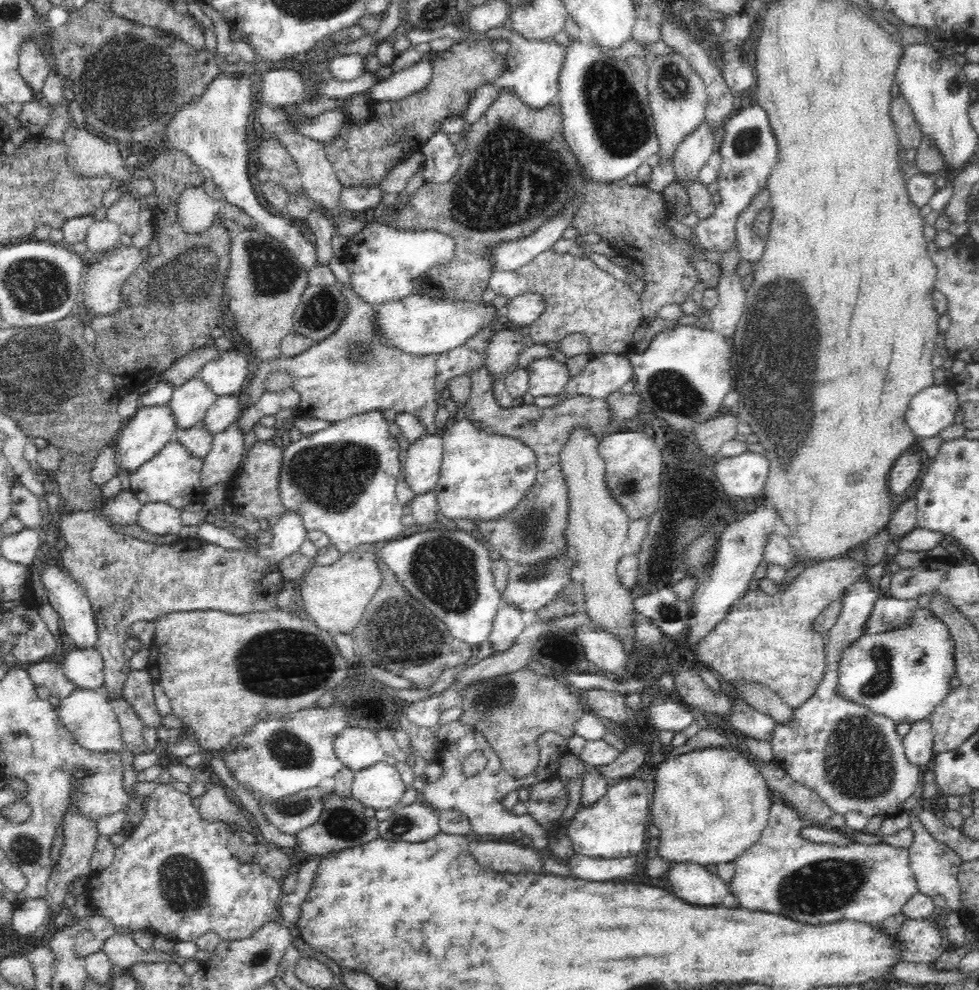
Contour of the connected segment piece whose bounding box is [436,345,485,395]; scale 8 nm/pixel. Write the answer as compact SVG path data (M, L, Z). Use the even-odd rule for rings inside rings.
M465 345L458 346L455 350L440 355L436 364L436 391L438 391L438 394L440 395L454 378L463 375L470 376L478 371L483 366L484 360L484 355L467 348Z

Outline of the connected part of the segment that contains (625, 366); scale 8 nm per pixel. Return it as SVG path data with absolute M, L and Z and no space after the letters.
M630 350L622 354L606 353L592 356L580 374L571 378L564 388L565 395L606 398L632 381L634 369L630 363Z

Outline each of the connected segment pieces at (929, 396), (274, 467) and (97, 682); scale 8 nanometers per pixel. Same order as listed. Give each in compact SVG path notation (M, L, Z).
M951 383L932 385L911 398L905 419L916 437L930 438L953 425L959 409L960 401Z
M257 441L256 444L248 450L248 456L245 457L245 461L241 466L241 471L234 476L231 481L228 481L224 494L225 502L229 502L234 508L240 510L242 516L245 516L248 519L251 518L251 520L256 521L256 518L268 519L269 516L279 518L285 510L279 497L279 476L282 459L283 450L280 443Z
M95 648L70 650L64 660L64 676L78 689L100 690L104 682L104 661Z

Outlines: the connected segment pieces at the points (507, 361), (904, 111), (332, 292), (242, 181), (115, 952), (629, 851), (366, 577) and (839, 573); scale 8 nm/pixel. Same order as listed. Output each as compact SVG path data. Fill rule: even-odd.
M500 330L495 334L490 332L488 348L485 350L486 371L494 375L493 395L502 408L514 406L514 398L506 389L505 379L510 371L516 369L520 354L530 345L530 339L526 339L520 330Z
M902 96L893 98L890 114L899 136L900 147L905 150L917 149L923 137L922 129L917 124L910 105Z
M308 285L294 312L293 333L310 338L316 345L340 328L346 314L348 307L337 288Z
M220 73L204 90L202 97L194 103L184 105L178 110L166 126L165 150L180 151L188 155L213 181L220 190L222 200L241 208L251 216L260 230L278 239L289 248L299 263L306 270L312 270L318 259L315 246L310 243L311 235L307 227L295 222L292 218L277 216L260 205L250 179L248 178L248 147L246 141L246 125L248 116L256 107L256 95L252 92L251 79L232 77L228 73Z
M114 935L106 939L103 944L103 951L109 956L108 960L115 969L126 971L130 966L138 962L154 963L181 963L173 952L153 951L142 949L134 943L130 935Z
M639 775L610 784L608 791L592 808L578 809L565 827L576 855L594 859L636 857L646 848L646 826L649 825L650 792Z
M362 544L341 554L330 566L311 564L303 574L302 602L306 616L316 627L332 634L350 634L360 622L370 598L381 588L380 567L376 564L377 544Z
M837 558L806 567L781 593L770 596L756 585L753 586L730 606L724 620L697 644L698 661L704 661L706 666L718 674L722 682L757 682L767 686L793 709L804 704L820 684L825 670L827 636L812 630L811 622L814 622L824 608L841 598L844 590L868 570L869 565L858 560Z

